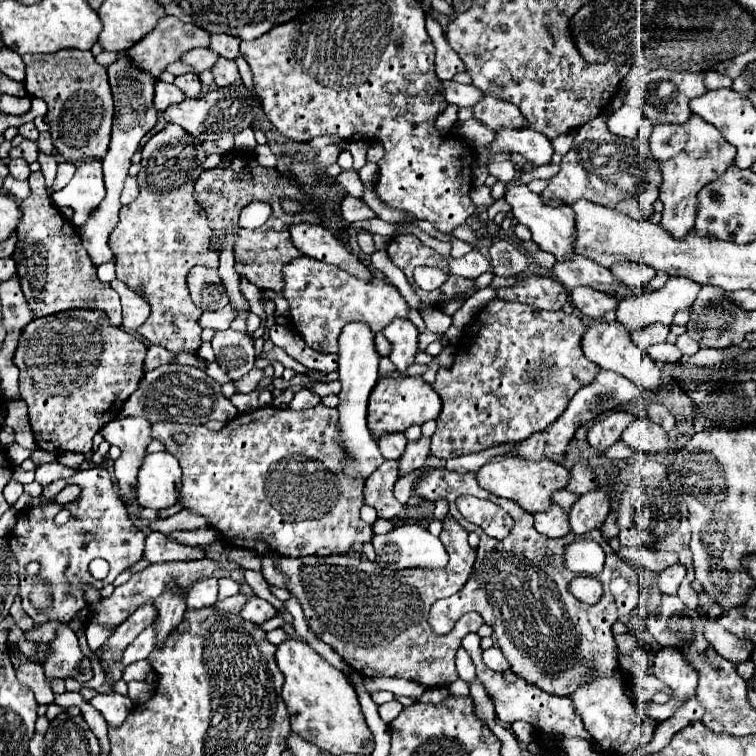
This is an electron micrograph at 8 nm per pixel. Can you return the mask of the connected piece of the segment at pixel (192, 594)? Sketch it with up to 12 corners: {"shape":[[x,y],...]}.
{"shape":[[203,578],[187,592],[187,608],[217,602],[217,578]]}

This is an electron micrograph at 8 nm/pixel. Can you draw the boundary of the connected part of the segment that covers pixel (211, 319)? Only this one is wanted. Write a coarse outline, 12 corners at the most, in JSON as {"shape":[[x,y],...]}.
{"shape":[[231,304],[201,316],[203,328],[225,330],[239,310]]}

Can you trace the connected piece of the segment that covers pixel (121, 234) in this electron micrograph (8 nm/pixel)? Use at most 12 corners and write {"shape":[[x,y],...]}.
{"shape":[[167,124],[147,140],[141,192],[109,238],[143,290],[137,332],[197,356],[203,310],[185,276],[219,266],[193,200],[201,142]]}

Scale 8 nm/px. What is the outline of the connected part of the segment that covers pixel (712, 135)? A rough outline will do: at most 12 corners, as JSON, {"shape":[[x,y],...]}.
{"shape":[[705,120],[657,124],[661,228],[693,230],[697,194],[735,164]]}

